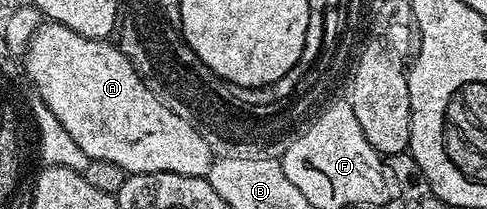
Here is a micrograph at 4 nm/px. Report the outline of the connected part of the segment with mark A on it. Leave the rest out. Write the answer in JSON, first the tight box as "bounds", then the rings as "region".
{"bounds":[29,22,213,177],"region":[[[48,22],[35,36],[35,44],[29,45],[29,75],[35,76],[35,84],[43,88],[43,96],[55,112],[59,112],[61,126],[69,130],[69,138],[85,150],[90,160],[113,162],[128,174],[137,172],[168,172],[186,176],[206,177],[211,168],[213,153],[211,144],[194,128],[191,120],[179,117],[163,105],[146,88],[118,43],[110,39],[94,40],[61,26]]]}

